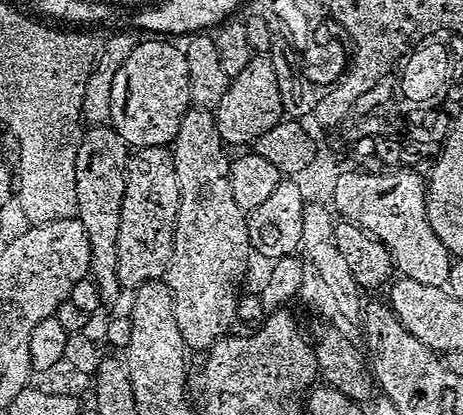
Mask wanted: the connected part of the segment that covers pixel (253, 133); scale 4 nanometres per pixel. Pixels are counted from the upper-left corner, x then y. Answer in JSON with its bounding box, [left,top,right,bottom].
[214,54,284,144]

